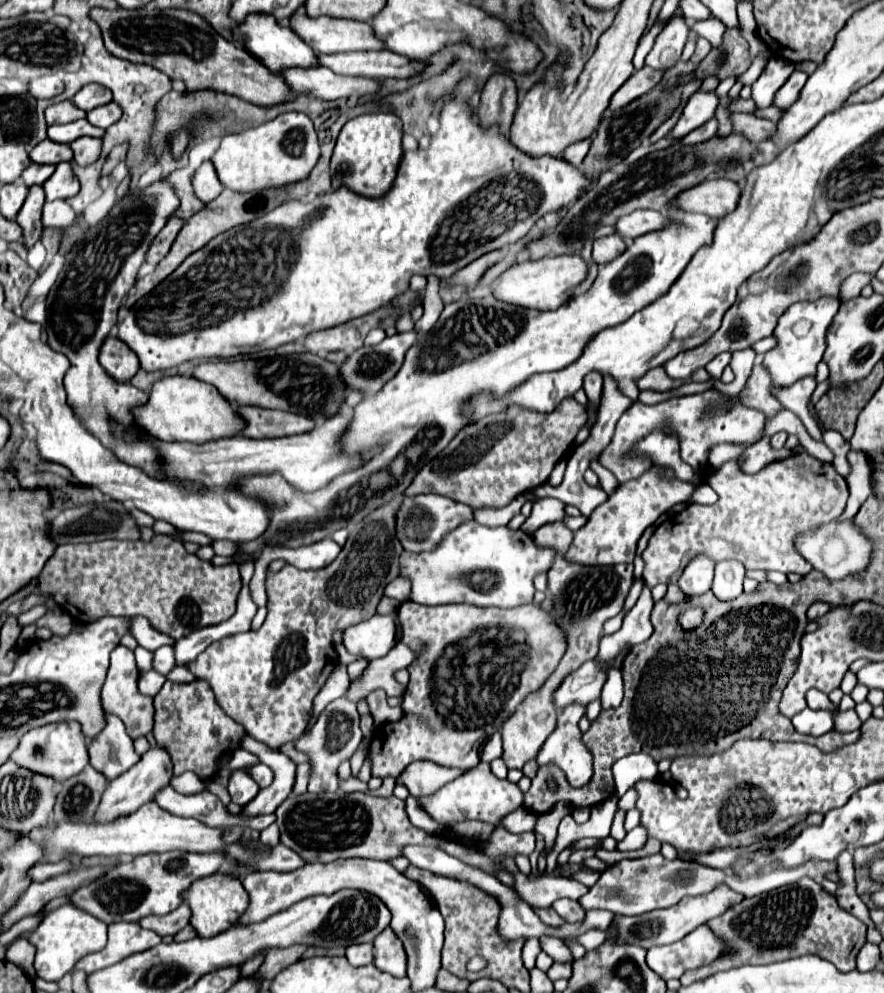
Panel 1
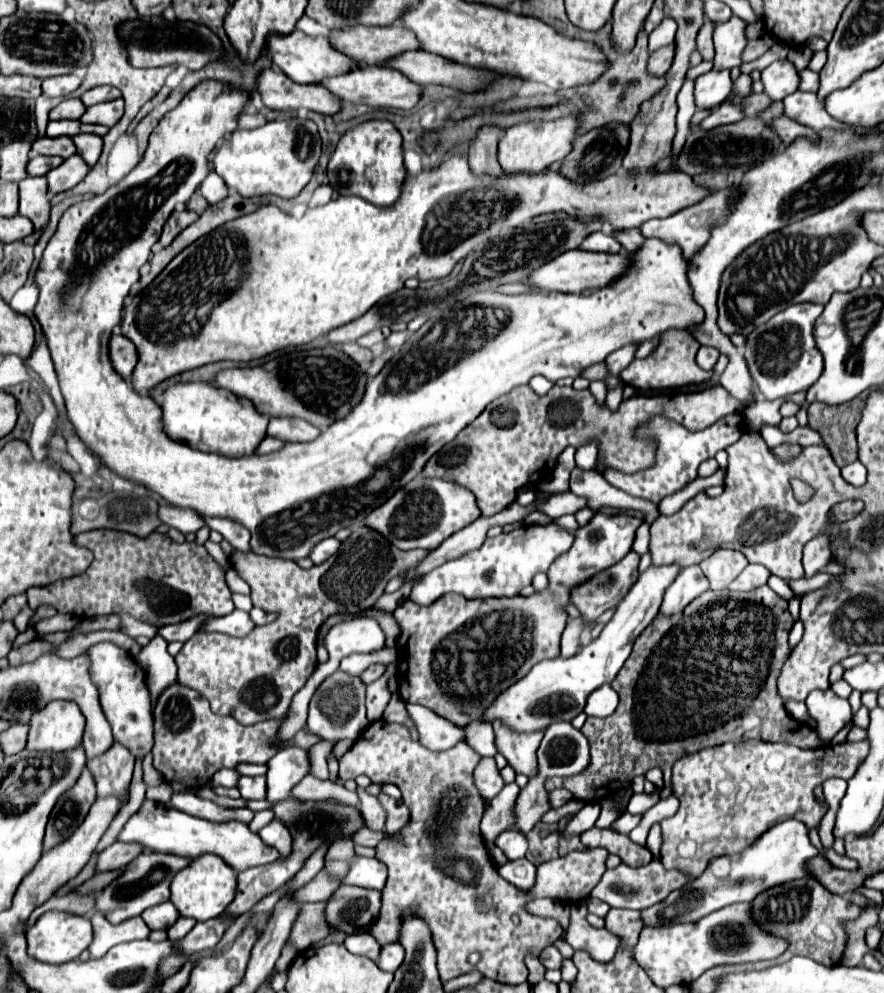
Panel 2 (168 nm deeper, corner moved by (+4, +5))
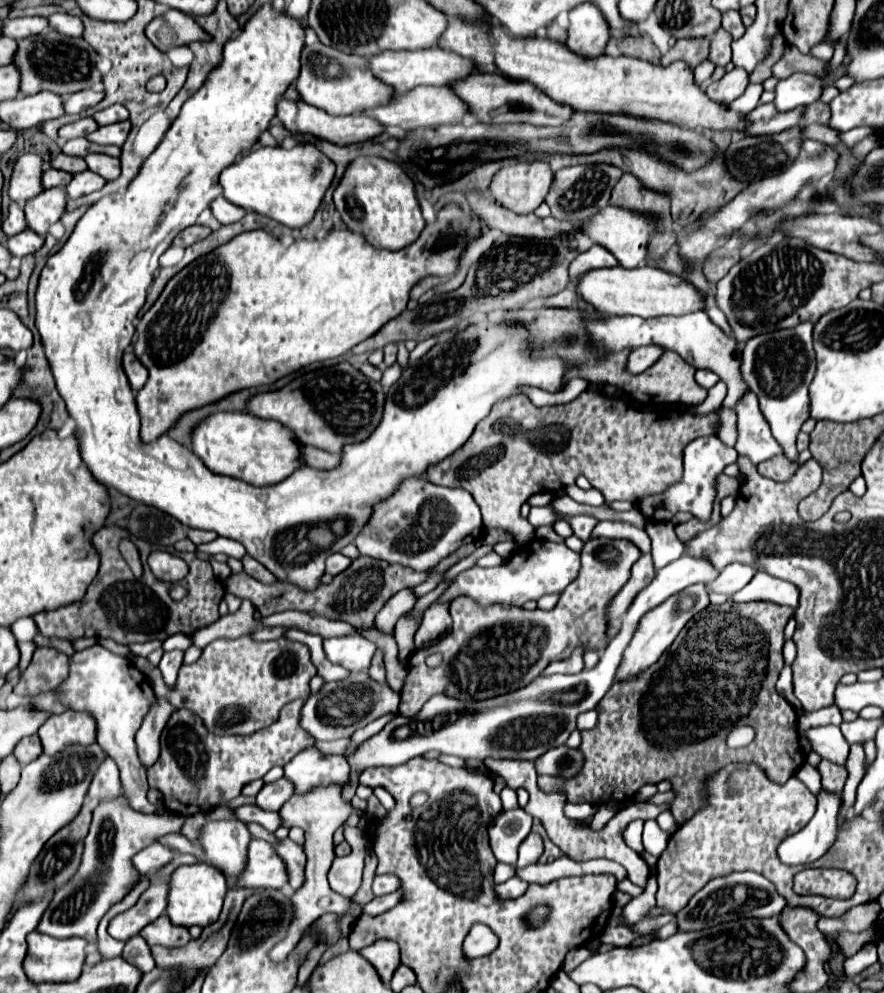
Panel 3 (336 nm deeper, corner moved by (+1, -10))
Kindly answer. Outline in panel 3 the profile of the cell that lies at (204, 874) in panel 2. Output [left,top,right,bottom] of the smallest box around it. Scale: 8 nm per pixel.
[166,863,228,927]

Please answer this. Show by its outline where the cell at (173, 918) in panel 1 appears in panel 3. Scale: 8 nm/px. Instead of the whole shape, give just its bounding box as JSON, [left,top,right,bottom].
[140,915,192,947]

